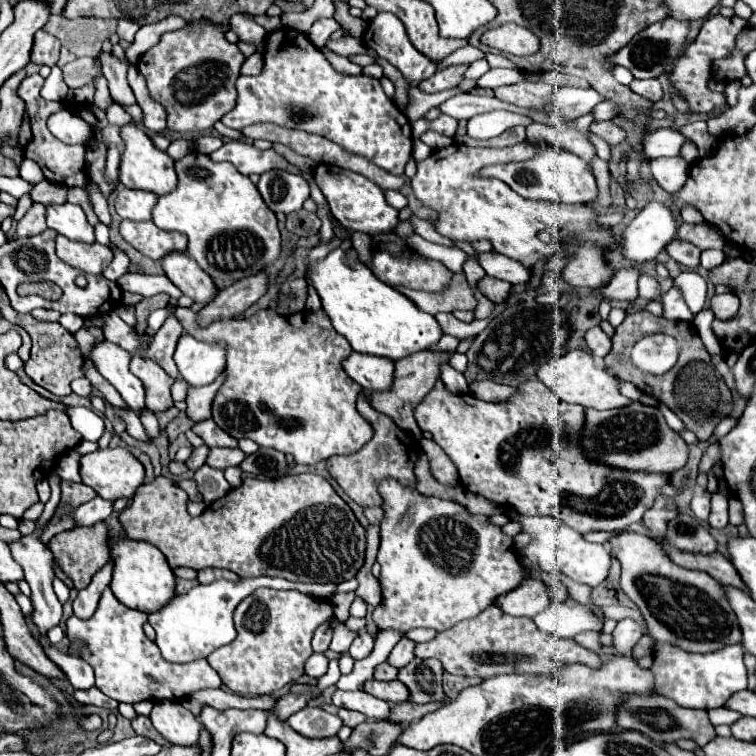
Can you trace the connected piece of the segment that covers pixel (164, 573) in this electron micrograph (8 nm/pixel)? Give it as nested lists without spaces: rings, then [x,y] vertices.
[[[111,538],[111,556],[115,558],[111,590],[125,606],[151,614],[167,606],[177,596],[175,572],[167,564],[167,560],[163,560],[163,554],[155,546],[127,538]]]

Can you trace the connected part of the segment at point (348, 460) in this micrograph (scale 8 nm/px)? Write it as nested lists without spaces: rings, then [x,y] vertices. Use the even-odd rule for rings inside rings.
[[[365,390],[357,398],[357,410],[361,412],[363,418],[367,418],[371,422],[371,426],[375,428],[375,434],[359,452],[351,454],[351,456],[331,456],[327,460],[327,470],[329,470],[331,478],[335,478],[335,482],[343,488],[343,492],[351,500],[355,500],[361,508],[371,508],[371,506],[383,504],[383,496],[379,494],[377,484],[385,478],[393,478],[407,488],[417,488],[415,462],[421,456],[421,446],[415,440],[415,436],[411,436],[407,430],[401,430],[391,416],[375,410],[371,406],[369,394]]]

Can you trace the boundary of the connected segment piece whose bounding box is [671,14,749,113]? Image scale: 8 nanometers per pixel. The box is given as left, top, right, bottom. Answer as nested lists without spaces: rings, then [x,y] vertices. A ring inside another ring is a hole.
[[[721,14],[717,16],[711,16],[705,20],[699,36],[695,38],[693,44],[689,44],[683,52],[683,56],[675,62],[675,68],[671,70],[671,82],[683,92],[691,112],[694,113],[711,113],[717,109],[720,109],[726,104],[726,97],[723,93],[712,91],[707,86],[706,79],[700,79],[700,74],[703,76],[703,72],[709,72],[709,66],[713,60],[717,58],[727,58],[731,56],[733,48],[735,48],[735,40],[737,40],[737,34],[747,26],[749,22],[739,18],[739,16],[731,16],[731,18],[725,18]]]

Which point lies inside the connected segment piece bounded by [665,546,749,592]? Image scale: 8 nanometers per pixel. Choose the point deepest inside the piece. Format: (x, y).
(716, 564)

